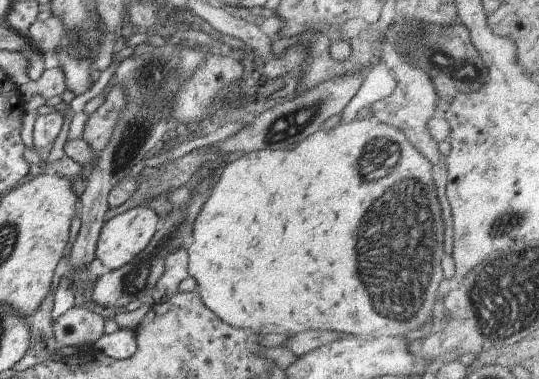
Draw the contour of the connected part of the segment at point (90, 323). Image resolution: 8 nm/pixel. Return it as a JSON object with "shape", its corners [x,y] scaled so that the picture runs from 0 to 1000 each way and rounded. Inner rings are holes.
{"shape":[[[139,802],[95,847],[95,868],[108,916],[128,913],[130,918],[173,918],[176,900],[191,884],[193,839],[167,826],[156,813],[141,810]]]}

